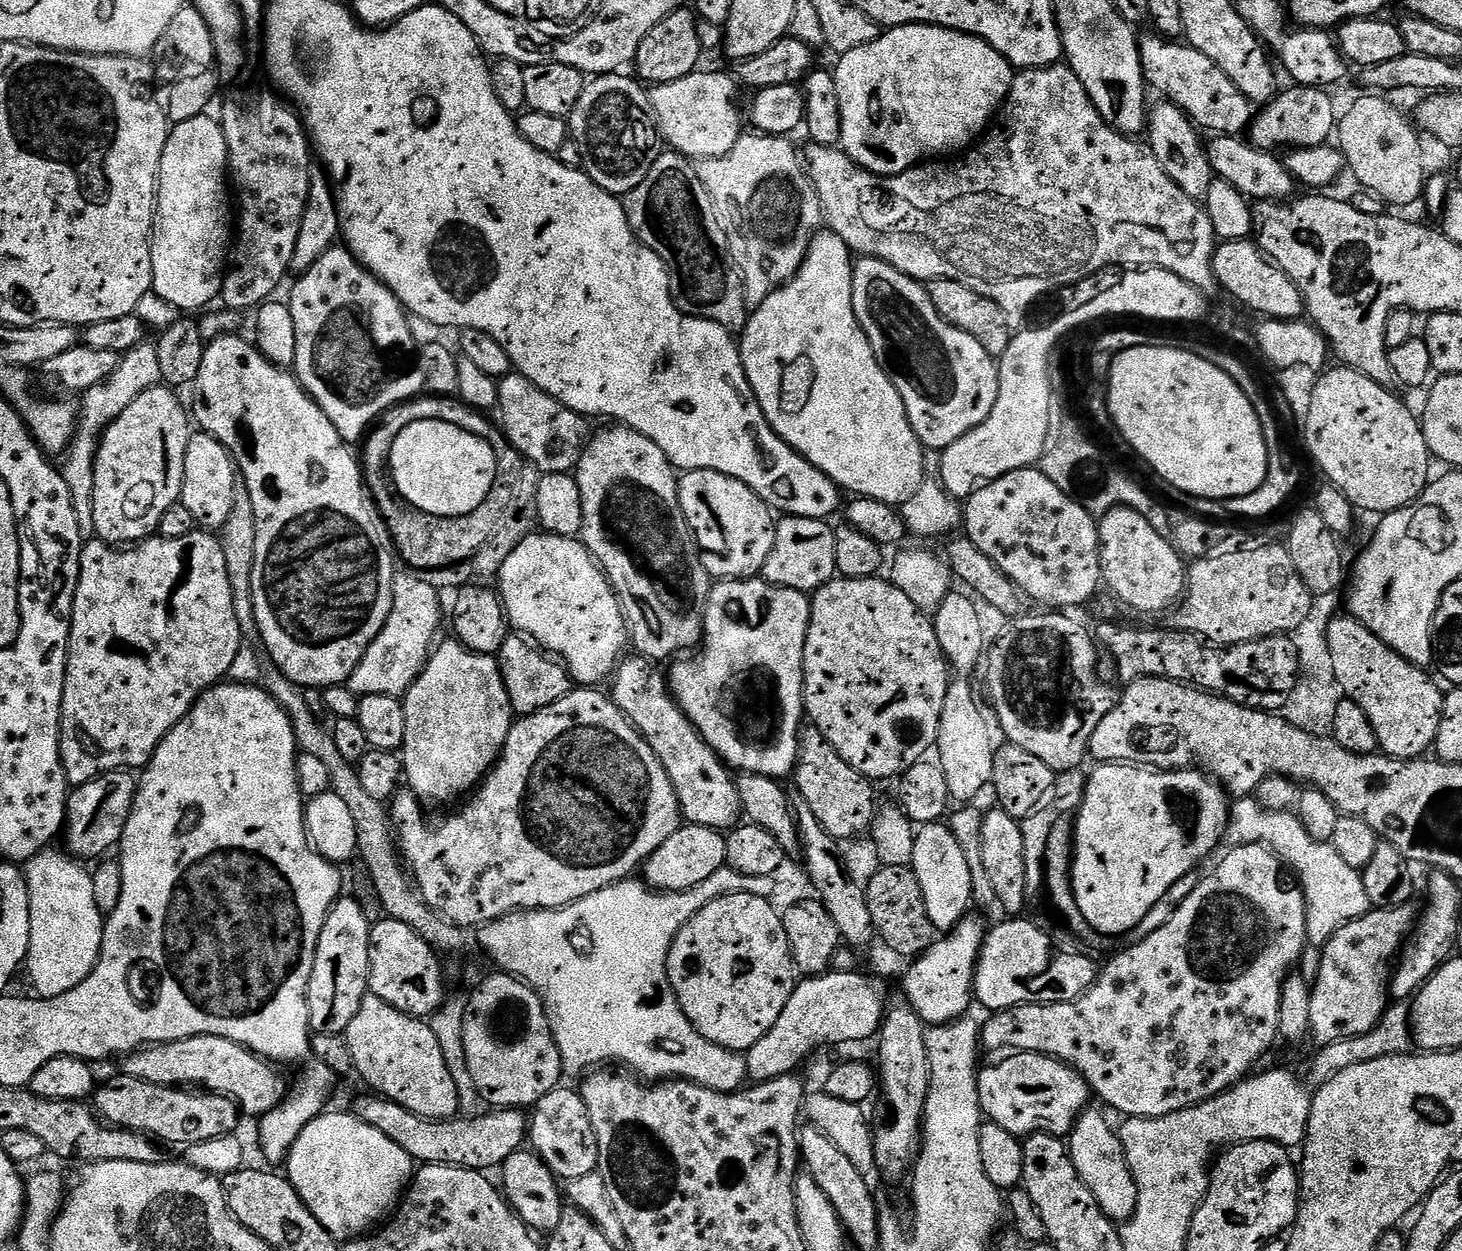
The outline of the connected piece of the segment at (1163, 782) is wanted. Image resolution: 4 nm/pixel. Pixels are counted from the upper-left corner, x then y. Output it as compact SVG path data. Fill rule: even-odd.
M1100 764L1091 770L1087 777L1084 800L1074 816L1074 855L1072 857L1072 889L1078 902L1078 910L1082 910L1082 918L1092 929L1105 938L1131 933L1133 928L1150 914L1150 910L1161 907L1160 899L1195 866L1199 860L1204 860L1225 839L1228 831L1228 813L1230 811L1230 796L1215 779L1209 778L1200 770L1153 770L1148 766L1135 764Z

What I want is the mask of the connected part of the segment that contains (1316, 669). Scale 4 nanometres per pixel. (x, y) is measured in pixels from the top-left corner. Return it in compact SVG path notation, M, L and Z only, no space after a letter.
M1331 592L1313 597L1310 614L1292 633L1296 653L1299 654L1300 679L1291 691L1286 705L1280 709L1284 720L1315 736L1329 737L1333 730L1335 711L1340 705L1342 693L1336 682L1334 662L1331 661L1329 646L1329 622L1335 619L1342 606L1340 592Z

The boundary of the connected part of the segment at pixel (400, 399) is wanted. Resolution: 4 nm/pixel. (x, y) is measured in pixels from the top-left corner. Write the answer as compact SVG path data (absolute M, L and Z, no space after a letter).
M334 246L310 270L299 273L292 297L286 300L294 317L296 362L294 375L301 388L330 418L334 430L346 442L365 435L390 408L419 397L425 391L424 365L414 334L410 334L409 313L391 290L373 276L347 247Z

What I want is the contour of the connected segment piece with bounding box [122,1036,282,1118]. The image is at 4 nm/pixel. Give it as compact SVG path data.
M191 1036L169 1044L153 1044L127 1053L123 1060L123 1075L151 1084L195 1086L217 1096L229 1096L247 1115L267 1117L282 1099L280 1080L272 1069L275 1067L243 1044L221 1036Z

